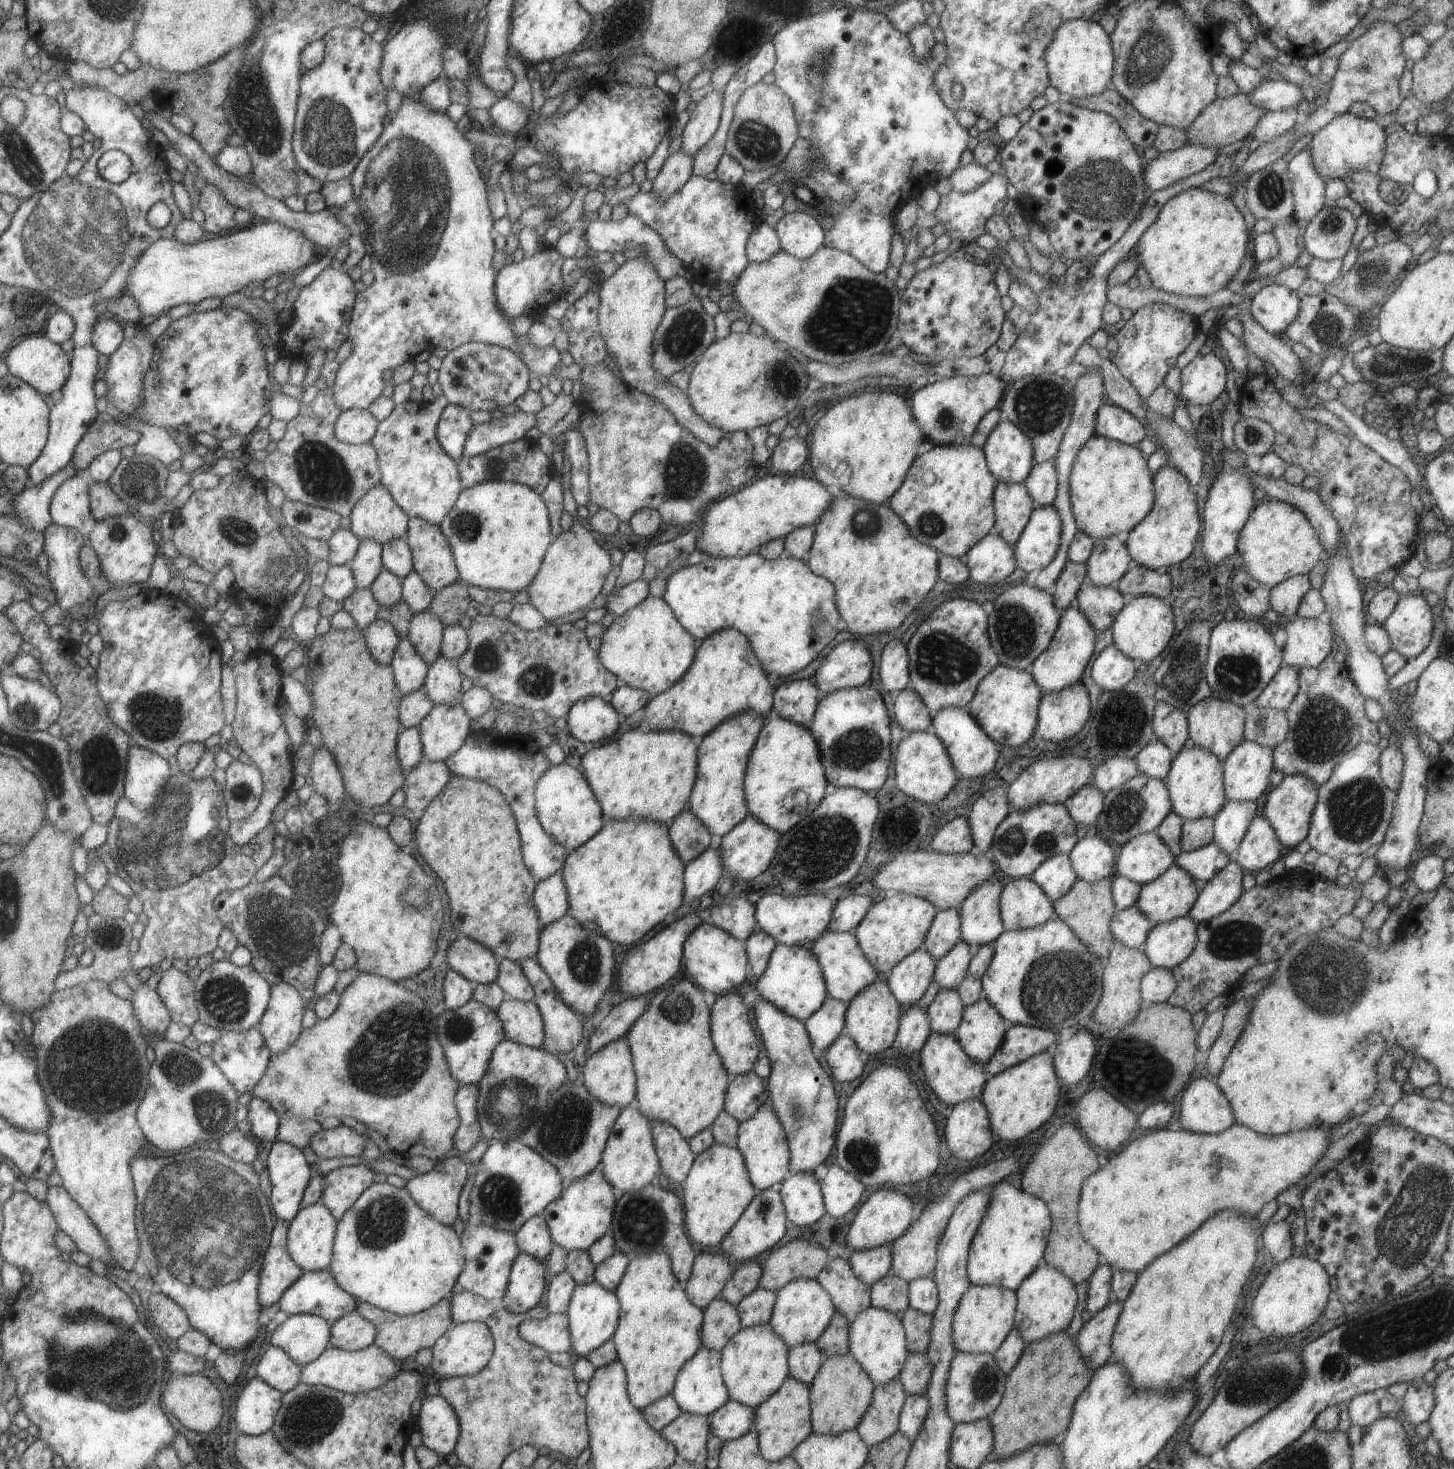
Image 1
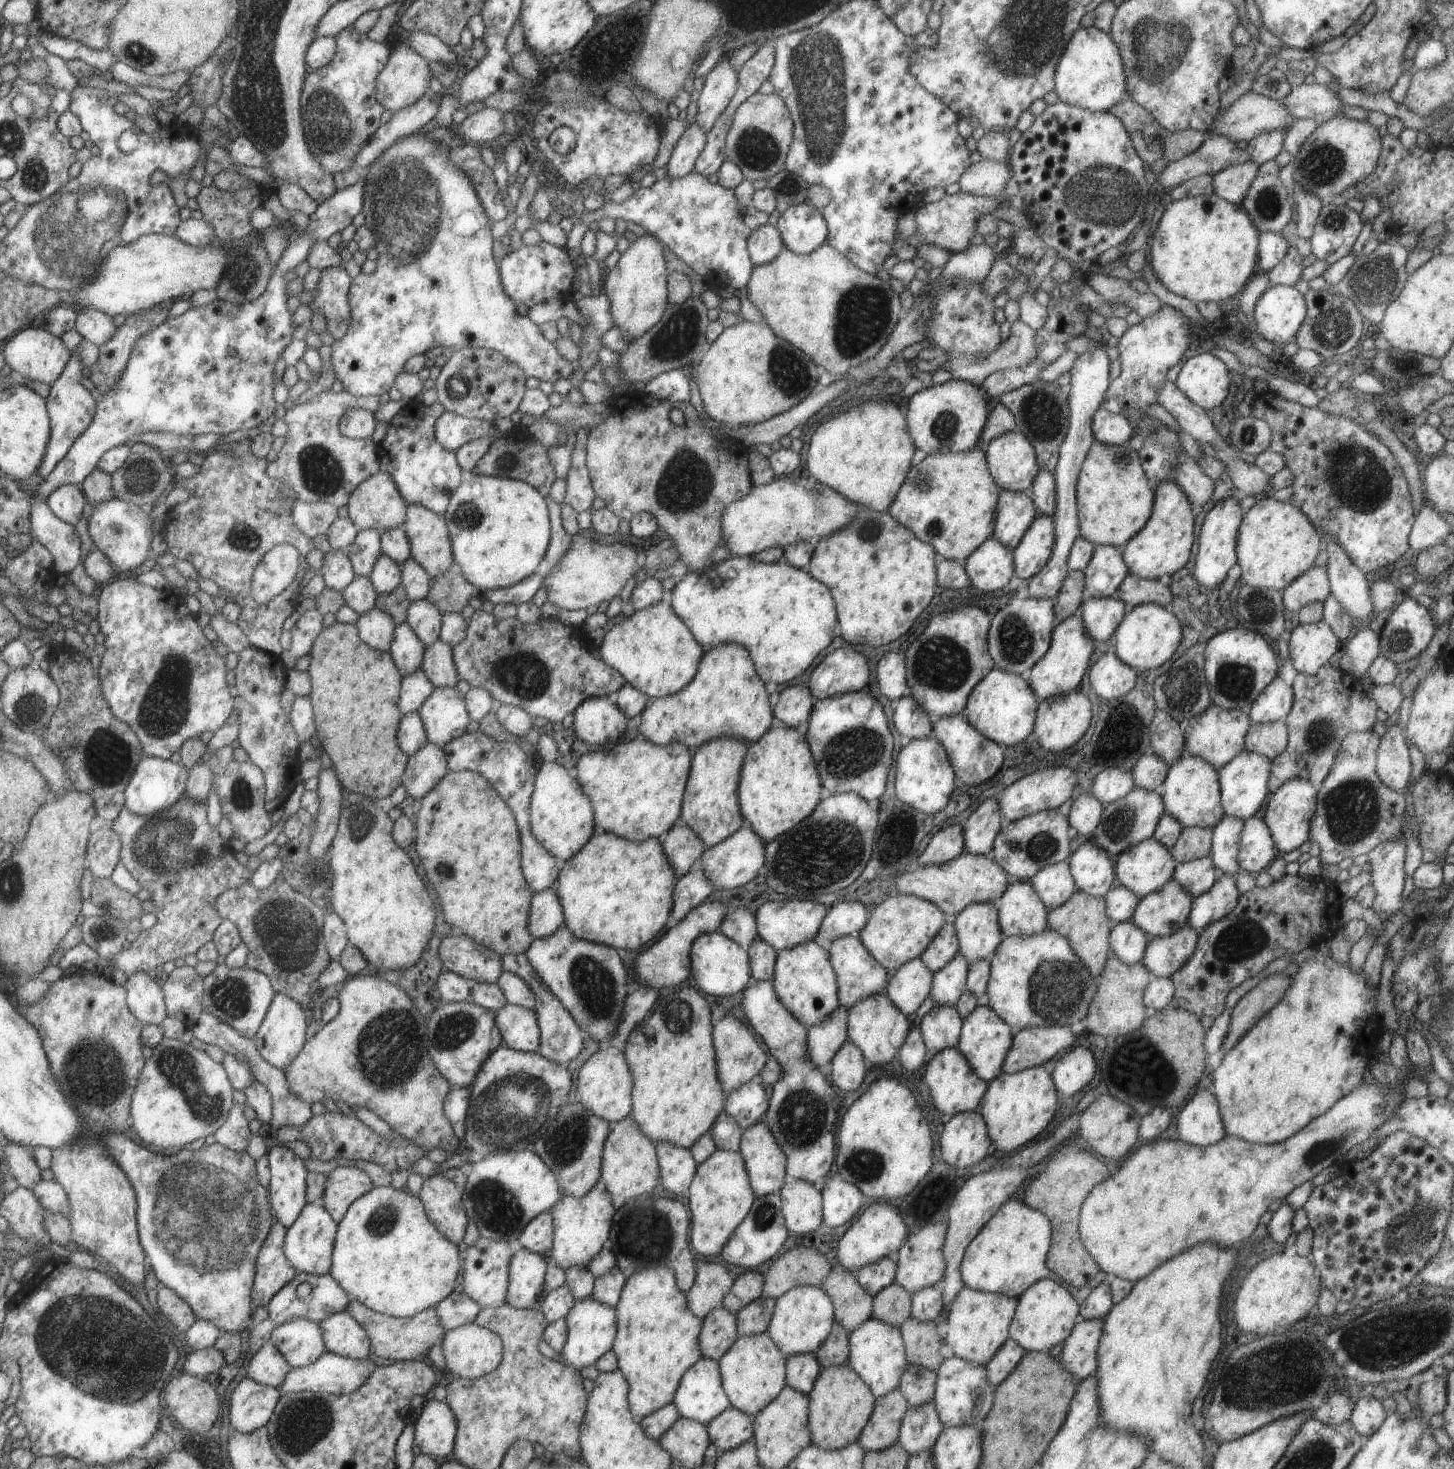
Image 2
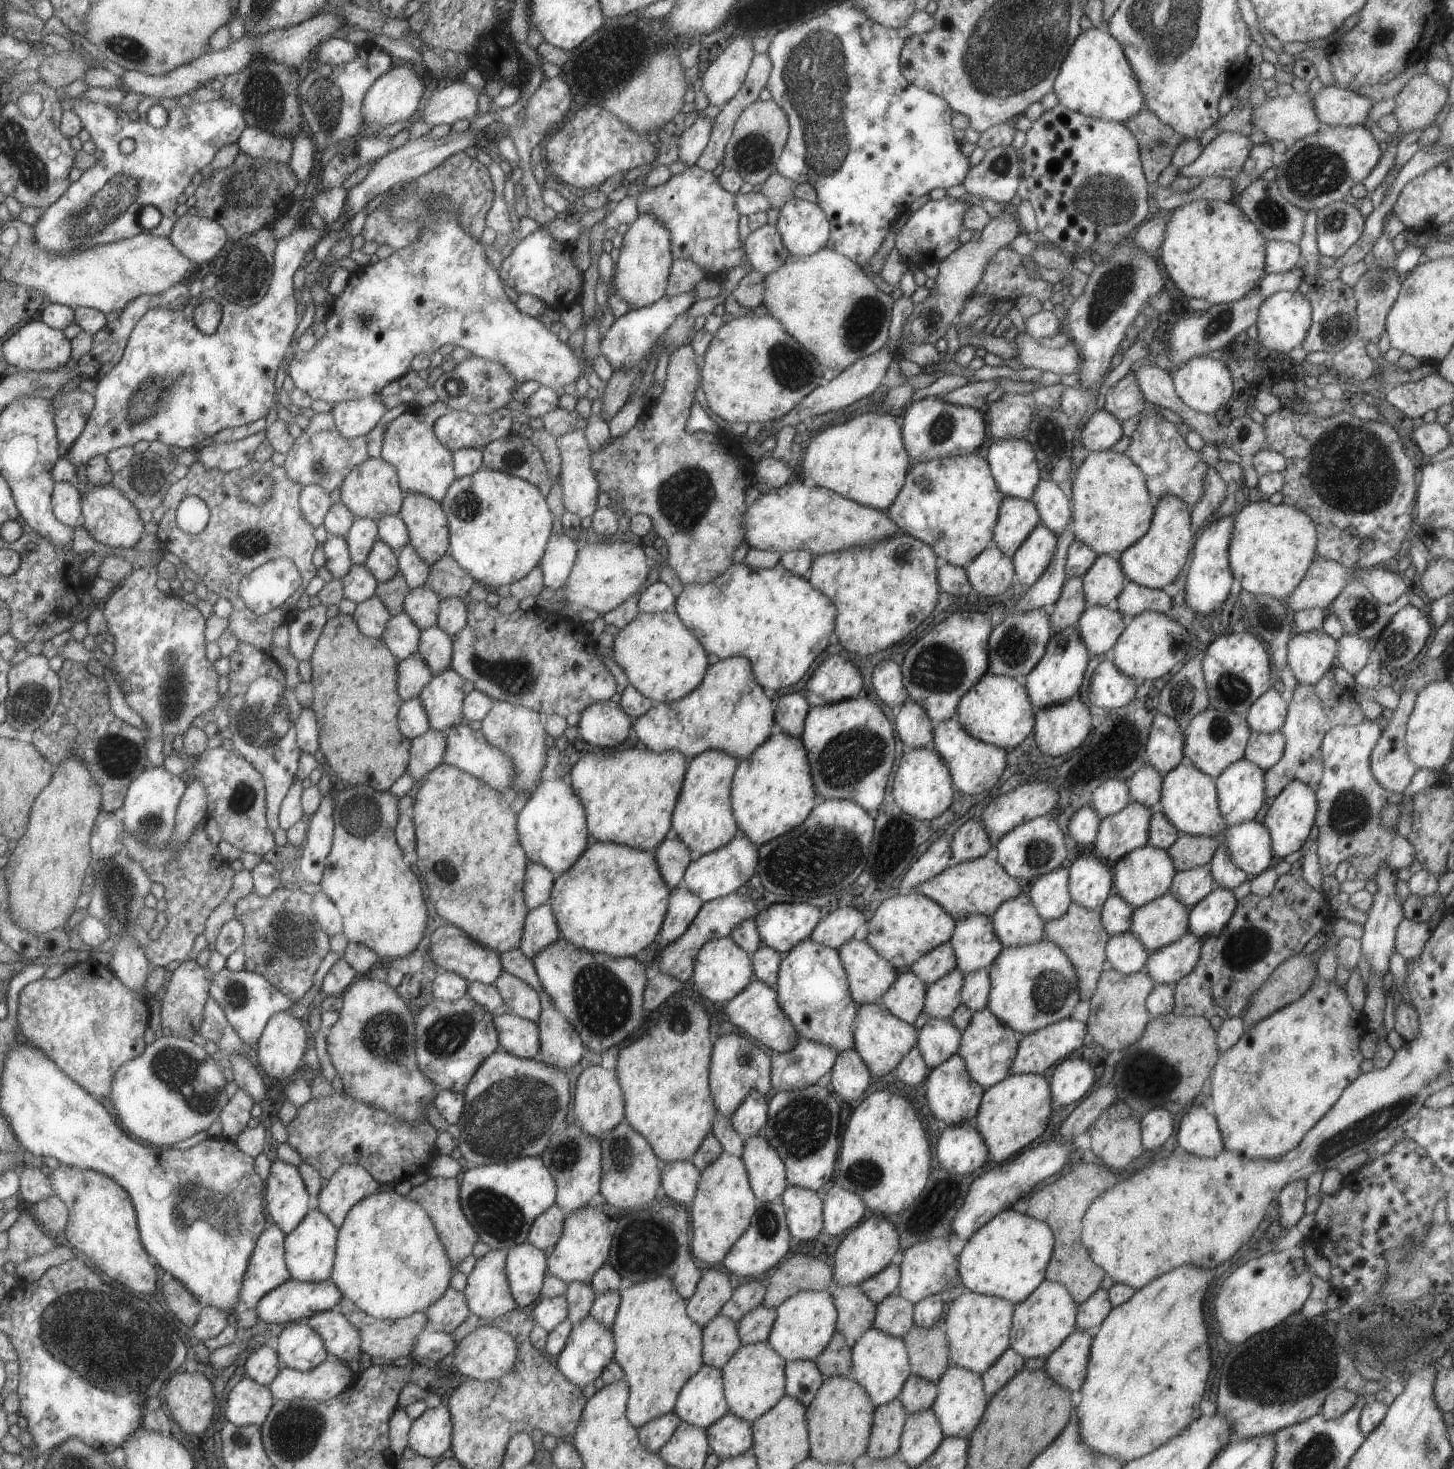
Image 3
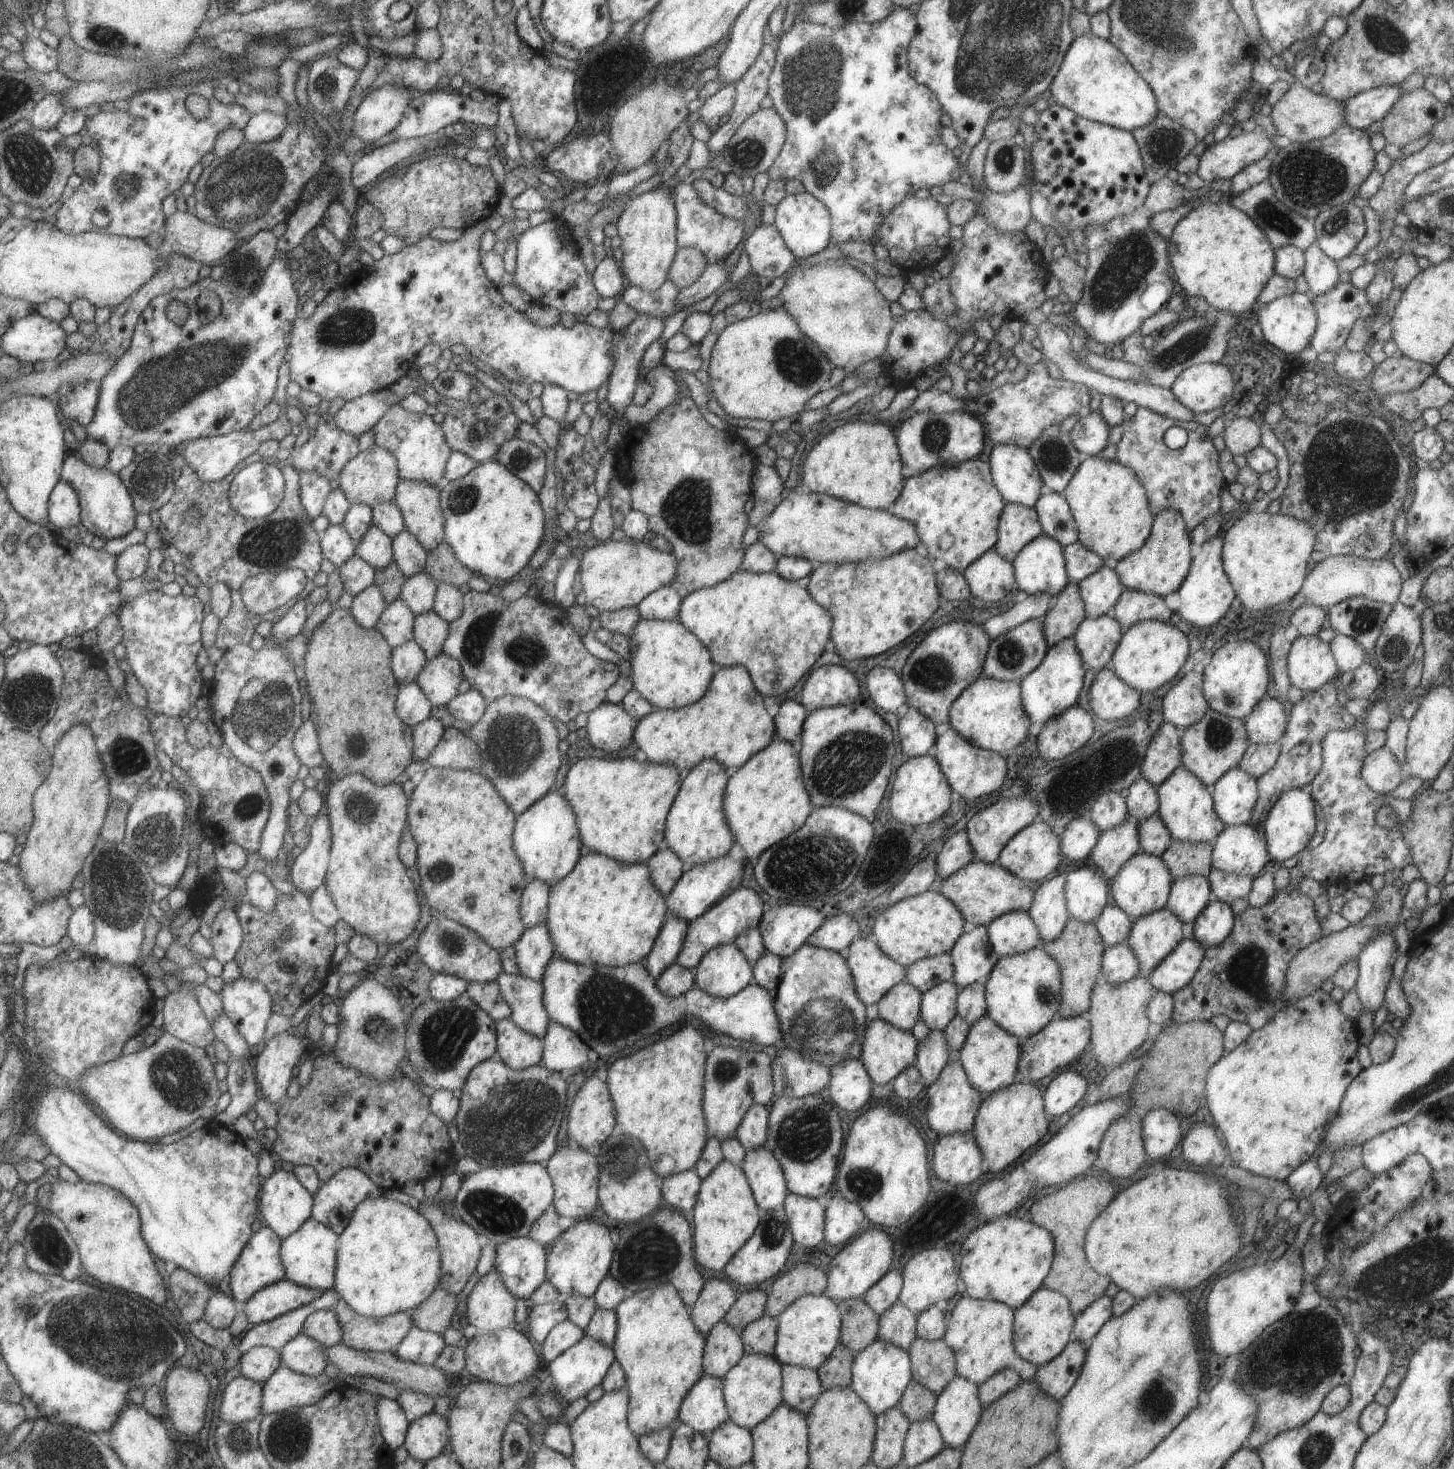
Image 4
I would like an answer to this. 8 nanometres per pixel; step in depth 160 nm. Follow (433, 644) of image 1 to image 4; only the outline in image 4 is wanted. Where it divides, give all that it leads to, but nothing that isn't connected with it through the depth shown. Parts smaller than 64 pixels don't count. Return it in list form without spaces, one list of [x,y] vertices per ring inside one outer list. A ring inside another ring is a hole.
[[[425,570],[410,577],[404,576],[399,597],[415,617],[432,610],[436,583]]]

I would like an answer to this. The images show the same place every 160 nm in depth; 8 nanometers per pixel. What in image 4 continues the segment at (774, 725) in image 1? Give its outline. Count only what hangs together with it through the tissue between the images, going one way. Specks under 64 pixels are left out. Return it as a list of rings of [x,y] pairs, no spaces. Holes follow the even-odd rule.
[[[778,738],[729,773],[722,800],[723,810],[734,842],[741,846],[746,860],[759,857],[769,846],[801,828],[813,810],[798,758],[798,750],[790,742]]]

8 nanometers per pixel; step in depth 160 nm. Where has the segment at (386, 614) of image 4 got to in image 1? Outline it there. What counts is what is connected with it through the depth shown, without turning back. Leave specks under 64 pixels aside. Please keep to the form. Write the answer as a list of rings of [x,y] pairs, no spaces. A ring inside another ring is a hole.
[[[408,637],[397,643],[389,666],[402,696],[421,690],[428,666],[415,652]]]

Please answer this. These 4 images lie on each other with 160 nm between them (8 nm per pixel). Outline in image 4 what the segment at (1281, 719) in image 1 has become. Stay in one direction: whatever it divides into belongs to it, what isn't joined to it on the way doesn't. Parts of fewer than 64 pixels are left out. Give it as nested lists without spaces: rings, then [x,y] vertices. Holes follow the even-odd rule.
[[[1249,743],[1243,752],[1238,767],[1255,778],[1267,772],[1276,761],[1280,745],[1275,743]]]

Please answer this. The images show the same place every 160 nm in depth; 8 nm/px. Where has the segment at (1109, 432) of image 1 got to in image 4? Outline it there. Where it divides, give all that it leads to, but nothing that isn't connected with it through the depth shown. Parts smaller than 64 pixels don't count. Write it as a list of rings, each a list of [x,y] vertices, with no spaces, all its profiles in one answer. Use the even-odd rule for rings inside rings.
[[[1085,411],[1075,421],[1068,432],[1071,444],[1081,456],[1100,455],[1101,450],[1108,445],[1107,435],[1110,427],[1101,420],[1099,412]]]

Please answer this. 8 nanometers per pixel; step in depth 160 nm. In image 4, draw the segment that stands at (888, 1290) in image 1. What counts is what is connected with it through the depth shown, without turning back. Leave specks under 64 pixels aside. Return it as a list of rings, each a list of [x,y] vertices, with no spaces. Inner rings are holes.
[[[896,1300],[878,1316],[878,1339],[908,1350],[916,1337],[916,1314]]]

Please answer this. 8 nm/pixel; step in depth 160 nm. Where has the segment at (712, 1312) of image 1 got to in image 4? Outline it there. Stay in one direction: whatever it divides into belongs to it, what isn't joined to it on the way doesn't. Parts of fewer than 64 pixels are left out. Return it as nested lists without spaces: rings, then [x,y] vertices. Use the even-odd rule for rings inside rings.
[[[717,1322],[705,1336],[702,1357],[704,1375],[722,1379],[744,1356],[741,1338],[737,1330],[723,1322]]]

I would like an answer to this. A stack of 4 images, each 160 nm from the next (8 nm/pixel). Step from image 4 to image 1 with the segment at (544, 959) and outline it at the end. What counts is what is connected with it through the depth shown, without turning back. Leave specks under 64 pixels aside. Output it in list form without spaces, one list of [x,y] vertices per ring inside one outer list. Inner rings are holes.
[[[562,871],[554,872],[547,878],[536,882],[532,903],[542,926],[556,921],[560,916],[569,912]]]

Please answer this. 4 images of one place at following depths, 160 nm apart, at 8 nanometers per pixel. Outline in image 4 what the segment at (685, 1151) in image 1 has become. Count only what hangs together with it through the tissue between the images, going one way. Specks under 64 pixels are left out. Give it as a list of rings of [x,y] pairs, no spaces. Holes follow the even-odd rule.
[[[693,1169],[667,1176],[659,1181],[663,1202],[681,1214],[693,1211],[701,1184],[701,1179],[697,1177]]]

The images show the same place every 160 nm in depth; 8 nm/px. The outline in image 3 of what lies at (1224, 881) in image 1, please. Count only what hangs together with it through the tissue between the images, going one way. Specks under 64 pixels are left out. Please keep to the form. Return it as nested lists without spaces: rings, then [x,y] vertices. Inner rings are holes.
[[[1216,886],[1188,909],[1188,931],[1200,942],[1205,937],[1219,934],[1233,914],[1236,902],[1231,889]]]

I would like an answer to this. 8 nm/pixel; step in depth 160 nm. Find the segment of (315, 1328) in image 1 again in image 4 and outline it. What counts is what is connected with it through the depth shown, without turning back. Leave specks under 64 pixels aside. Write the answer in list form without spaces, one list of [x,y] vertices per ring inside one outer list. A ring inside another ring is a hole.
[[[297,1334],[289,1340],[279,1351],[281,1366],[289,1370],[317,1378],[323,1374],[327,1365],[325,1350],[316,1341],[306,1337],[305,1334]]]

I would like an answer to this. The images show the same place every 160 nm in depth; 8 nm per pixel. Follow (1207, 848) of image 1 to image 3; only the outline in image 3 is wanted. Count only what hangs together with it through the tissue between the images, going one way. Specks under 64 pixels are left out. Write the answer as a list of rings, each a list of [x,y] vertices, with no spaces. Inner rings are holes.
[[[1207,863],[1186,871],[1176,871],[1168,892],[1188,909],[1191,908],[1217,886],[1209,867]]]

